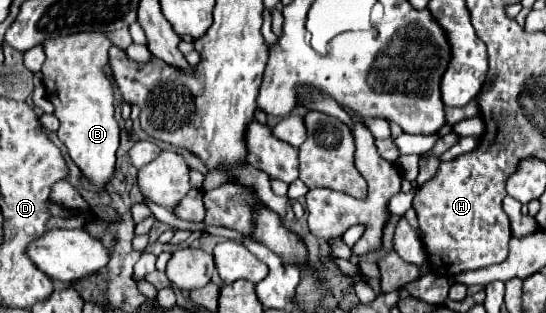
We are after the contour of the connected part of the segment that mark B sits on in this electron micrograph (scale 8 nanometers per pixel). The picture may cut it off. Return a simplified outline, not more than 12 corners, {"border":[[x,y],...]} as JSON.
{"border":[[105,33],[45,39],[43,83],[71,159],[109,183],[119,147]]}

